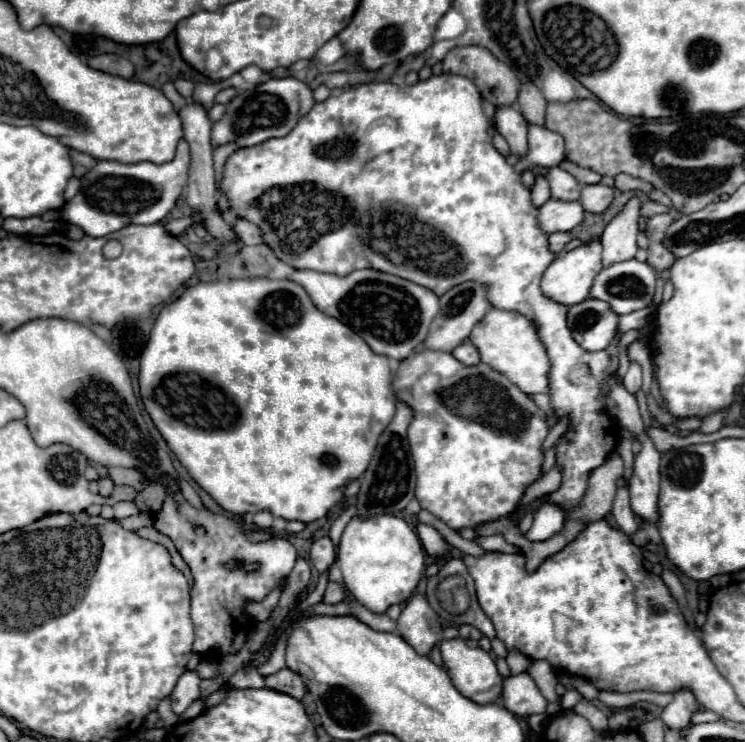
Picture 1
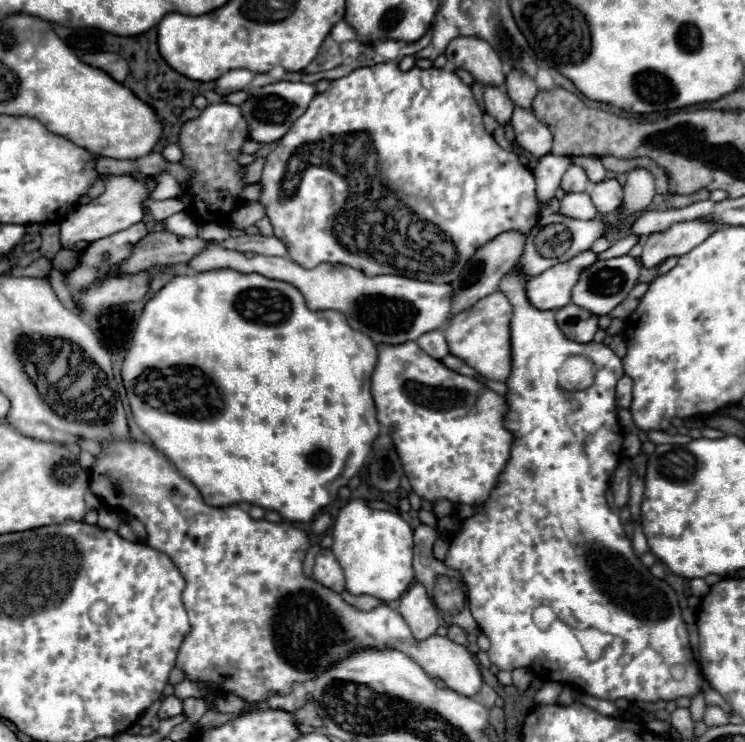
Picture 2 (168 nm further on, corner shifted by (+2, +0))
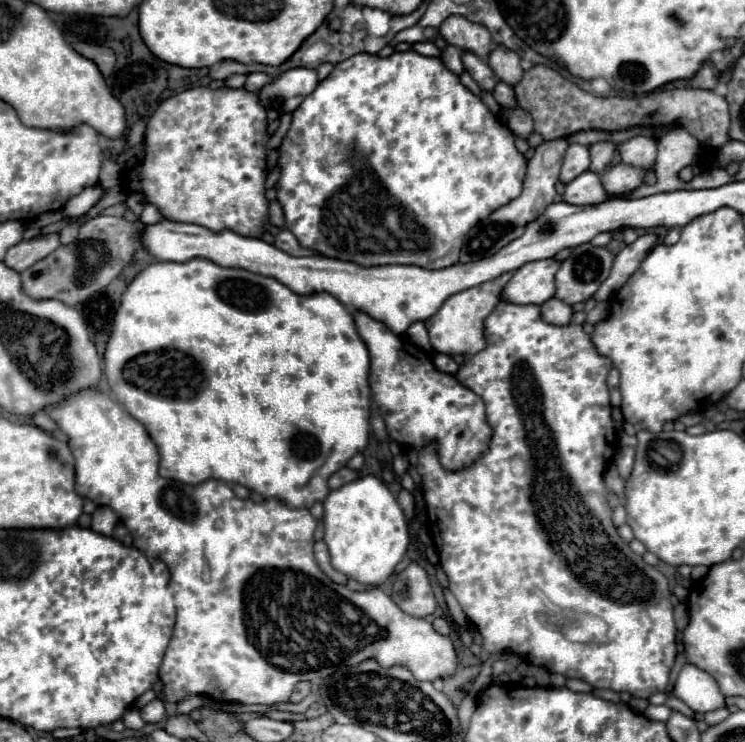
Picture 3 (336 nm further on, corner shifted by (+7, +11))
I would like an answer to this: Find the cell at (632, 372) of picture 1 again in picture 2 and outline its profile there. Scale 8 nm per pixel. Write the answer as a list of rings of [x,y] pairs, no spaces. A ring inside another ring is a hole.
[[[622,376],[618,386],[616,386],[616,402],[622,408],[630,408],[632,404],[632,378],[630,376]]]

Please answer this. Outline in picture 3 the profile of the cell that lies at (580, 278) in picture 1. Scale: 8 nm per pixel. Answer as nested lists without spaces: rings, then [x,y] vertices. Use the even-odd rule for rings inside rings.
[[[531,261],[519,267],[511,281],[499,293],[499,299],[507,303],[533,303],[541,305],[555,295],[555,273],[559,269],[559,261]]]

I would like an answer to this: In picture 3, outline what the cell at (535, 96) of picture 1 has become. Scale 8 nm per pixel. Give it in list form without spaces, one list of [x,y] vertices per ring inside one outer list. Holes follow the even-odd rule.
[[[503,45],[495,47],[495,51],[489,53],[489,61],[487,63],[495,71],[495,75],[501,81],[507,81],[509,85],[517,85],[519,77],[523,77],[519,55],[509,51],[509,49],[505,49]]]

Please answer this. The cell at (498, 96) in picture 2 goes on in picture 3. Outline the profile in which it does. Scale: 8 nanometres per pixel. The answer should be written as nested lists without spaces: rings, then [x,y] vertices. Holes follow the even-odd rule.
[[[463,51],[461,59],[463,59],[463,65],[465,65],[465,71],[477,81],[477,85],[485,91],[493,91],[493,87],[497,83],[497,77],[491,71],[491,67],[481,57],[475,57],[475,53]]]

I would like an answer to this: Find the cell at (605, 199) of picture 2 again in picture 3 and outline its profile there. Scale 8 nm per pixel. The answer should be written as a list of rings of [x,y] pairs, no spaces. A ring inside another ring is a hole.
[[[619,163],[615,167],[607,167],[601,173],[601,181],[607,189],[607,193],[611,195],[623,195],[629,193],[633,189],[637,189],[639,185],[643,185],[643,179],[647,175],[649,169],[641,169],[641,167],[633,167],[627,163]]]

